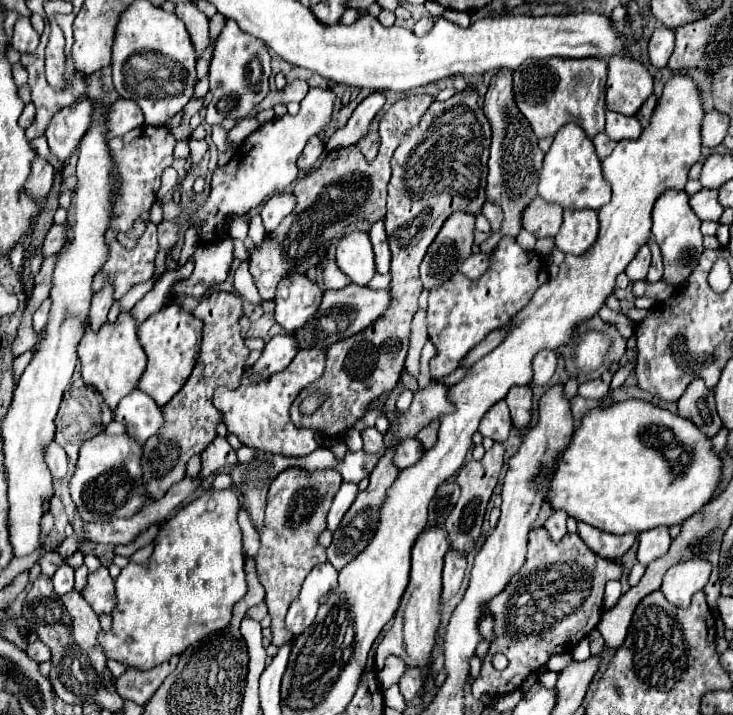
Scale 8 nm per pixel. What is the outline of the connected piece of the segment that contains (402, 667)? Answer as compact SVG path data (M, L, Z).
M388 655L384 669L378 673L378 679L380 679L382 687L388 689L390 685L398 683L398 679L404 675L404 671L406 671L406 663L396 655Z

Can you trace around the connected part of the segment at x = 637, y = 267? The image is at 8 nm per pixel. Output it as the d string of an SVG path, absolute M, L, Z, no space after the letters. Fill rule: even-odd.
M644 245L634 257L634 261L626 267L626 275L630 277L630 281L644 281L648 275L648 267L650 267L650 247Z

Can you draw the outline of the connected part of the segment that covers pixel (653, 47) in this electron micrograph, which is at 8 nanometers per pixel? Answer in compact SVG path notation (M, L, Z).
M658 27L648 43L648 55L650 55L650 63L658 69L666 67L670 55L674 51L674 31L666 29L666 27Z

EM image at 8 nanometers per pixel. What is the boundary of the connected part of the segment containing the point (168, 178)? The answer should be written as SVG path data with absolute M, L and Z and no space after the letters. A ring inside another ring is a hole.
M168 167L164 173L162 173L162 189L160 189L160 197L164 197L172 187L176 187L178 183L178 175L172 167Z

